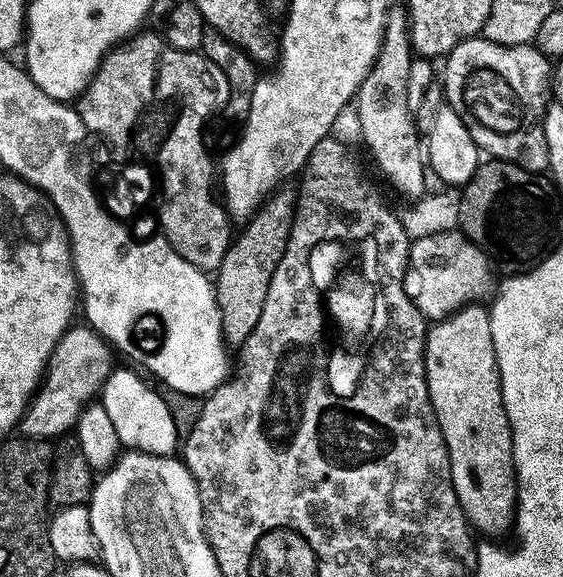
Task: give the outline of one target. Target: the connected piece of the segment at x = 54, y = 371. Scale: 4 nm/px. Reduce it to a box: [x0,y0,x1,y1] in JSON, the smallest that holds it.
[19,325,113,439]

